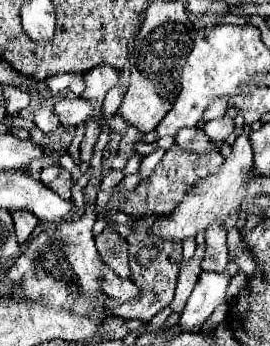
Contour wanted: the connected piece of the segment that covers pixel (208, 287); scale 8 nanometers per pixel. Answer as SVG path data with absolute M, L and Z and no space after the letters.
M204 272L190 294L190 300L182 312L182 322L206 322L216 306L226 302L226 288L230 276Z

